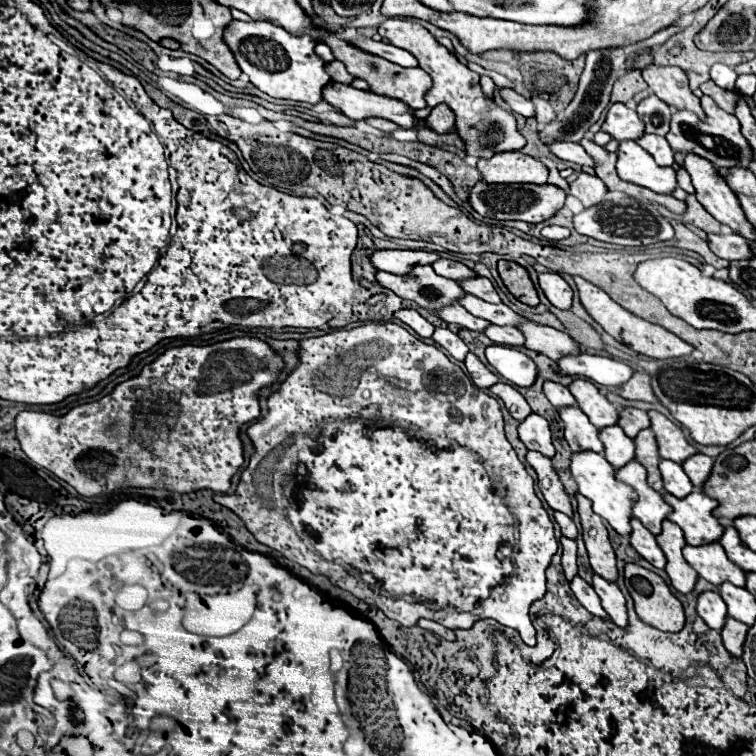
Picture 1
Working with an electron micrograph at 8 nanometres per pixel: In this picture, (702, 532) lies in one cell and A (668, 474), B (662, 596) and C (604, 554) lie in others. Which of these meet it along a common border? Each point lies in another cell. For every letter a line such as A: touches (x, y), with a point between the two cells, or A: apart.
A: touches (678, 496)
B: apart
C: apart

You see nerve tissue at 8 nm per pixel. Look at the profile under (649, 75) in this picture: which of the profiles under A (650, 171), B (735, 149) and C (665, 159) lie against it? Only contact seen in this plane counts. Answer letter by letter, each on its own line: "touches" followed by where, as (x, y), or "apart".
A: apart
B: touches (695, 113)
C: apart

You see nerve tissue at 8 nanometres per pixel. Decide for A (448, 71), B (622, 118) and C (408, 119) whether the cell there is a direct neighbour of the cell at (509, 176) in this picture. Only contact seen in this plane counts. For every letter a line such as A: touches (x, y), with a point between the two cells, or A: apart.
A: touches (499, 152)
B: apart
C: apart

